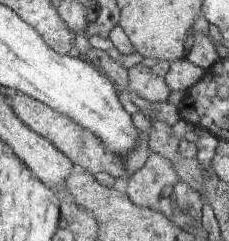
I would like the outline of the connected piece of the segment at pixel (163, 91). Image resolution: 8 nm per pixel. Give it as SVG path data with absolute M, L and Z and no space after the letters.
M139 63L128 69L129 92L152 103L168 101L171 94L167 81L153 72L151 67Z

